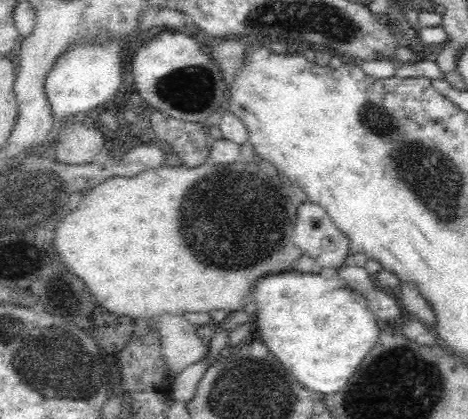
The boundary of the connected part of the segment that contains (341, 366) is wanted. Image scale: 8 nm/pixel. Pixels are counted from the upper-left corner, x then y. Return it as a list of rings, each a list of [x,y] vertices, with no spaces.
[[[286,270],[261,276],[252,288],[257,304],[257,323],[263,343],[281,362],[283,368],[308,391],[336,394],[356,372],[360,362],[378,342],[380,322],[370,312],[364,291],[350,289],[340,278],[324,278],[320,274]]]

